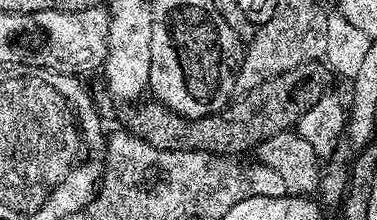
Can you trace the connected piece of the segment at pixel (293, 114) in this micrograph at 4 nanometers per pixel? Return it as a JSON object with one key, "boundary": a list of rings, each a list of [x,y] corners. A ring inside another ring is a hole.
{"boundary":[[[323,59],[302,62],[286,74],[278,74],[262,82],[254,90],[237,95],[221,112],[215,112],[202,118],[189,120],[179,116],[159,100],[149,99],[149,104],[141,103],[133,114],[129,127],[140,139],[152,144],[155,148],[192,148],[198,152],[218,152],[222,156],[233,157],[236,152],[248,152],[259,149],[266,138],[295,129],[296,123],[318,102],[318,98],[333,91],[334,77]]]}

